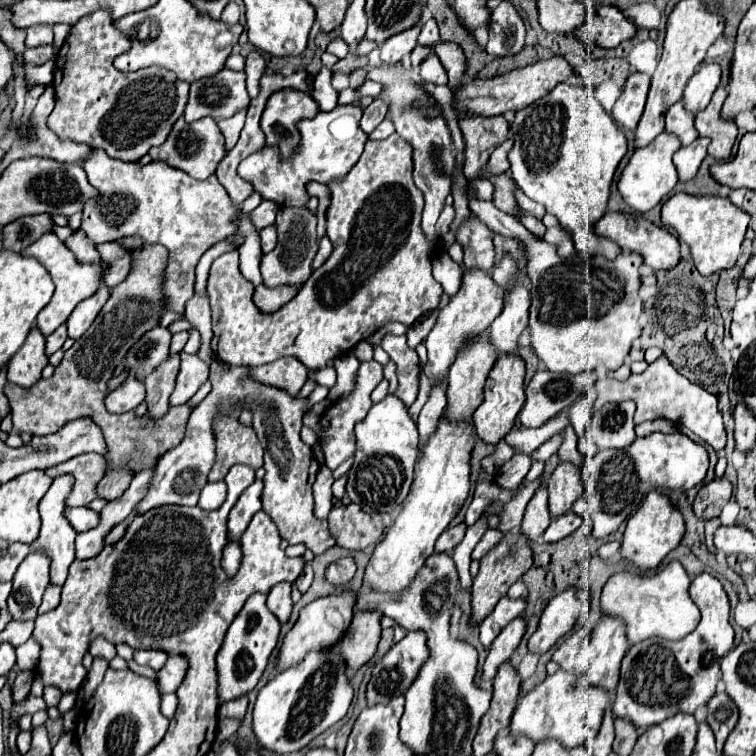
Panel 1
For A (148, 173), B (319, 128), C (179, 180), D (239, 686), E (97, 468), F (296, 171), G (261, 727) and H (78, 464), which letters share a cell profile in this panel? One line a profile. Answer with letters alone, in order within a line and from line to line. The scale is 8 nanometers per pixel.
A C
B F
D
E H
G

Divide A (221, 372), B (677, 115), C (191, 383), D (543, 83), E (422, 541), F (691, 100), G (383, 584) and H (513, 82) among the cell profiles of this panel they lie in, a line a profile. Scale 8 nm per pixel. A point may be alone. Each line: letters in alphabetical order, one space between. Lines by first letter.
A
B
C
D H
E G
F

